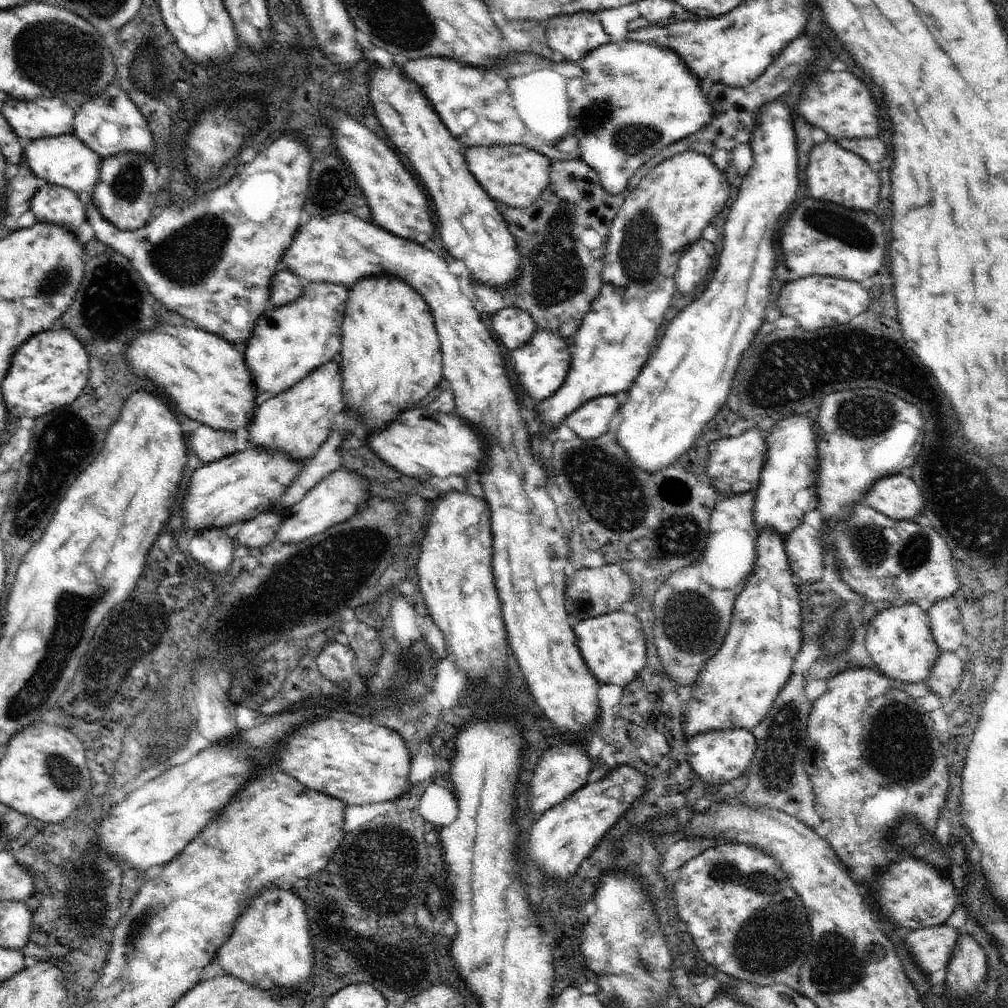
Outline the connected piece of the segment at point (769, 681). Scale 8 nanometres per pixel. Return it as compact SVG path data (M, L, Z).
M758 529L757 559L752 575L743 586L742 594L735 599L732 620L720 650L706 662L694 686L685 692L688 701L686 729L680 736L688 740L698 733L722 729L746 729L751 732L768 714L775 698L793 675L794 658L802 642L802 604L804 599L792 581L785 551L785 539L774 529Z

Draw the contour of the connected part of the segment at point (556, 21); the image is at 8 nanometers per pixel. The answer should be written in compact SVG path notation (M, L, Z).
M578 11L550 17L546 38L548 46L561 52L567 61L577 61L599 46L611 42L600 17L592 11Z

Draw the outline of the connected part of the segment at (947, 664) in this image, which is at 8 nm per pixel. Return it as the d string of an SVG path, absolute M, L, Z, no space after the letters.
M941 651L924 684L939 697L950 698L961 686L964 661L954 652Z

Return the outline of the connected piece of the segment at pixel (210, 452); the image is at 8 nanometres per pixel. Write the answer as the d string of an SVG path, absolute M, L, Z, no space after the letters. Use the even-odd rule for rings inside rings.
M200 425L190 434L190 446L204 465L234 454L238 450L236 444L236 433L214 430L209 426Z

